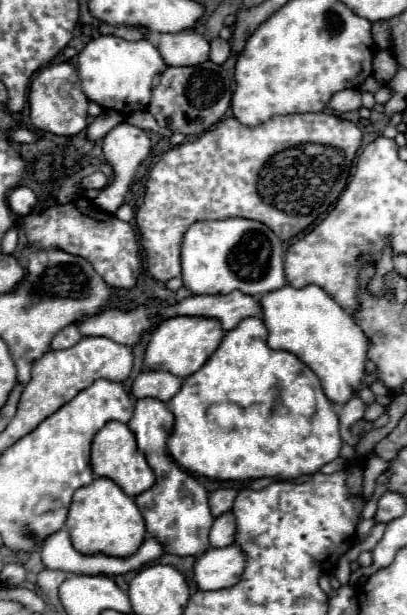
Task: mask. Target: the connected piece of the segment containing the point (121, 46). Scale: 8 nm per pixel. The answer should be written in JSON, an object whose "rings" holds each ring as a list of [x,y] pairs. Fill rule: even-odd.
{"rings":[[[98,35],[78,55],[78,77],[86,97],[104,109],[122,113],[124,117],[148,107],[154,87],[152,81],[166,67],[168,65],[164,63],[158,47],[148,39],[126,41],[114,35]]]}

